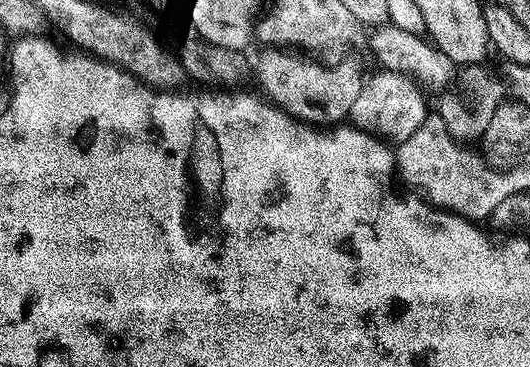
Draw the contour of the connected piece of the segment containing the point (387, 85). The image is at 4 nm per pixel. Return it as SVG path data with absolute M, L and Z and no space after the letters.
M378 70L374 76L368 76L363 81L348 118L358 130L399 144L410 138L425 121L428 108L424 97L423 89L409 76L390 70Z

